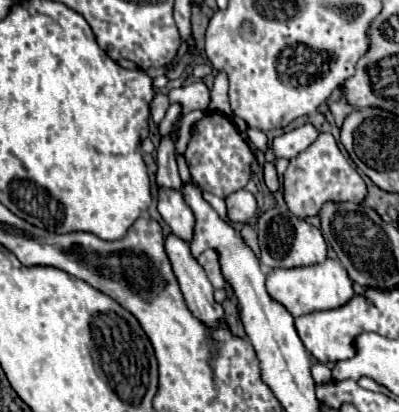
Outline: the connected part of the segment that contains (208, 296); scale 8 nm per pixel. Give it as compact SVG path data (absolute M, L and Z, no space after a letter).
M171 234L165 240L165 250L171 260L173 272L179 280L187 308L207 328L211 328L211 330L219 328L223 322L223 308L221 308L221 304L215 302L213 286L207 280L205 270L191 256L189 246L185 246L185 242L181 242L181 238Z

